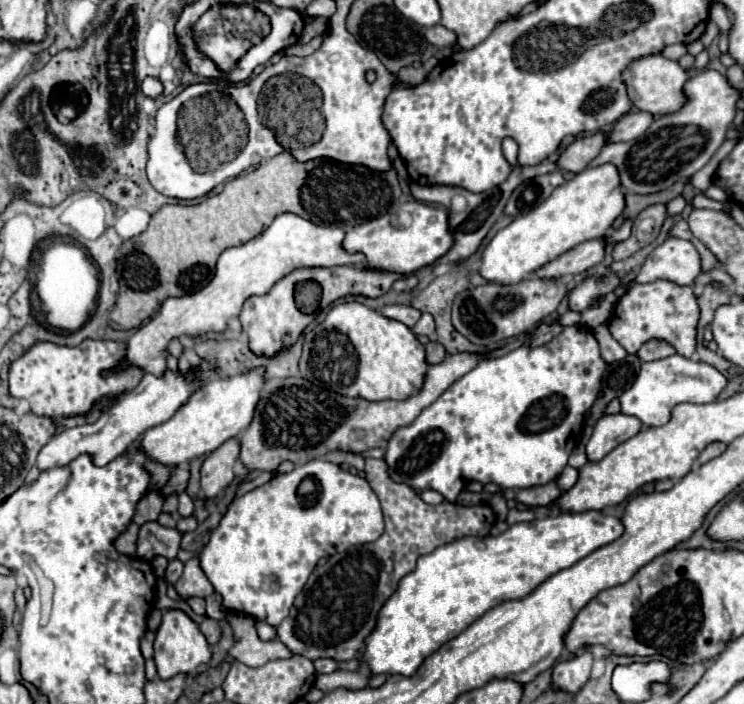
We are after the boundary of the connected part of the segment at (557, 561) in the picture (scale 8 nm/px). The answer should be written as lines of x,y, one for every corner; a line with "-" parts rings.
586,510
512,524
498,536
464,536
442,544
434,552
420,556
416,568
400,580
396,592
384,602
376,628
364,640
360,660
372,676
412,676
432,652
456,638
490,608
506,600
524,598
546,578
570,568
588,552
610,544
622,532
618,518

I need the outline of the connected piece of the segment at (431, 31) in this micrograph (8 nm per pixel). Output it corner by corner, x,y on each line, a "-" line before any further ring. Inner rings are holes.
432,26
432,28
426,28
424,30
424,36
430,44
438,46
438,48
446,48
446,46
456,46
456,34
444,26

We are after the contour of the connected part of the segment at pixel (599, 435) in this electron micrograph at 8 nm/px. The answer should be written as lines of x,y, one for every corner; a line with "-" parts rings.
612,414
612,416
602,416
596,426
594,434
586,444
586,456
588,462
598,462
602,460
608,452
612,452
618,444
624,440
632,438
636,432
642,430
642,424
634,416
626,414

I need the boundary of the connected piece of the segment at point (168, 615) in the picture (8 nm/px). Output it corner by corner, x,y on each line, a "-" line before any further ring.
166,610
162,616
162,624
156,630
158,640
154,640
154,662
160,678
172,678
178,672
194,674
202,662
210,662
210,646
200,632
198,624
182,610

